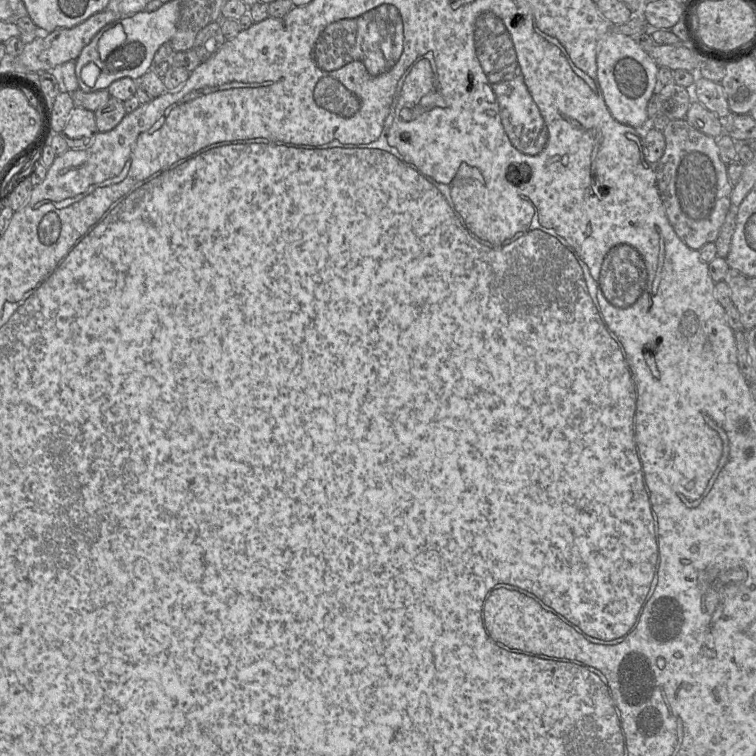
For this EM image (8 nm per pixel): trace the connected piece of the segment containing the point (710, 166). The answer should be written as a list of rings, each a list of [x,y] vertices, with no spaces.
[[[685,119],[670,120],[662,133],[665,150],[653,167],[665,213],[677,236],[690,249],[699,251],[705,244],[716,241],[730,209],[733,184],[728,178],[727,165],[720,158],[717,138],[699,132]]]

